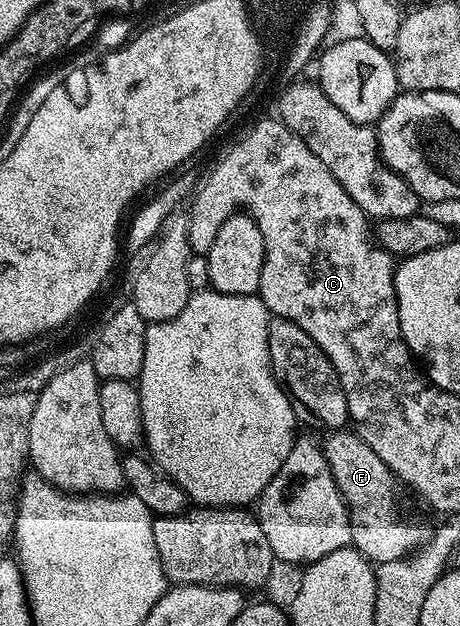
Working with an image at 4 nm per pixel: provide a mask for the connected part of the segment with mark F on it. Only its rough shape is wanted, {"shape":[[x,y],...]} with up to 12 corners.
{"shape":[[364,441],[323,442],[350,519],[350,544],[376,565],[423,536],[397,513],[395,476]]}

